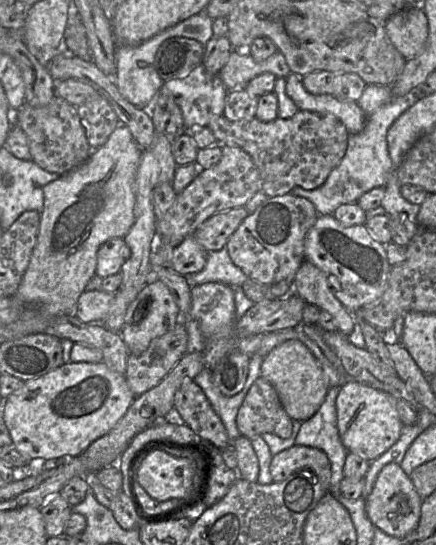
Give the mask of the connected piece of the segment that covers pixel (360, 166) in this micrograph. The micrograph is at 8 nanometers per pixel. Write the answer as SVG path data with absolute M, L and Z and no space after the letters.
M367 84L357 104L366 115L366 124L357 134L349 134L346 153L325 183L312 190L294 187L290 193L311 201L319 215L332 215L344 204L357 203L358 199L378 187L384 187L391 173L395 171L388 151L387 133L392 124L418 101L413 92L395 96L392 86Z

